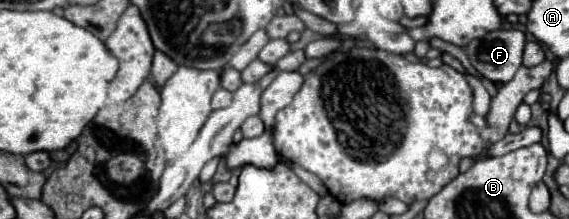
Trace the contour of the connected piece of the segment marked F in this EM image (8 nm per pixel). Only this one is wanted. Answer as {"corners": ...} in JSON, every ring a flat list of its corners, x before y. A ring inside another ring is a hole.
{"corners":[[499,29,499,31,491,31,487,33,481,41,475,39,465,47,465,53,471,61,471,65,489,81,501,81,501,83,509,83,515,75,515,71,521,67,523,63,523,49,525,49,525,33,519,29]]}

